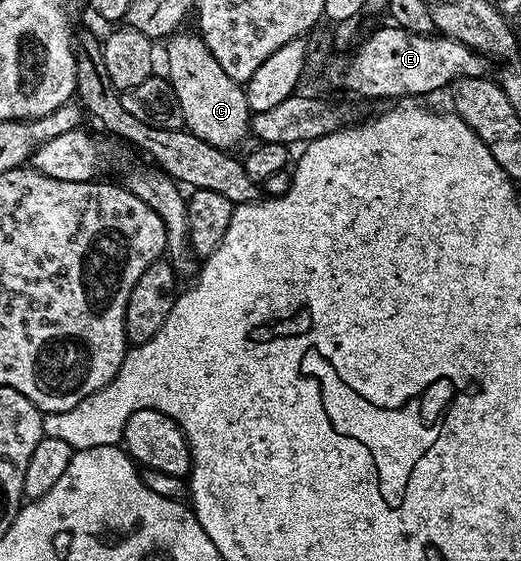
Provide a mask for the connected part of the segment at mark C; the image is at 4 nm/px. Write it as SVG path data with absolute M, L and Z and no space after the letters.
M174 33L164 40L165 67L169 84L179 97L179 109L183 109L184 130L201 138L208 145L233 149L250 134L251 112L244 86L238 80L223 73L223 65L215 61L211 49L201 40L200 34Z

